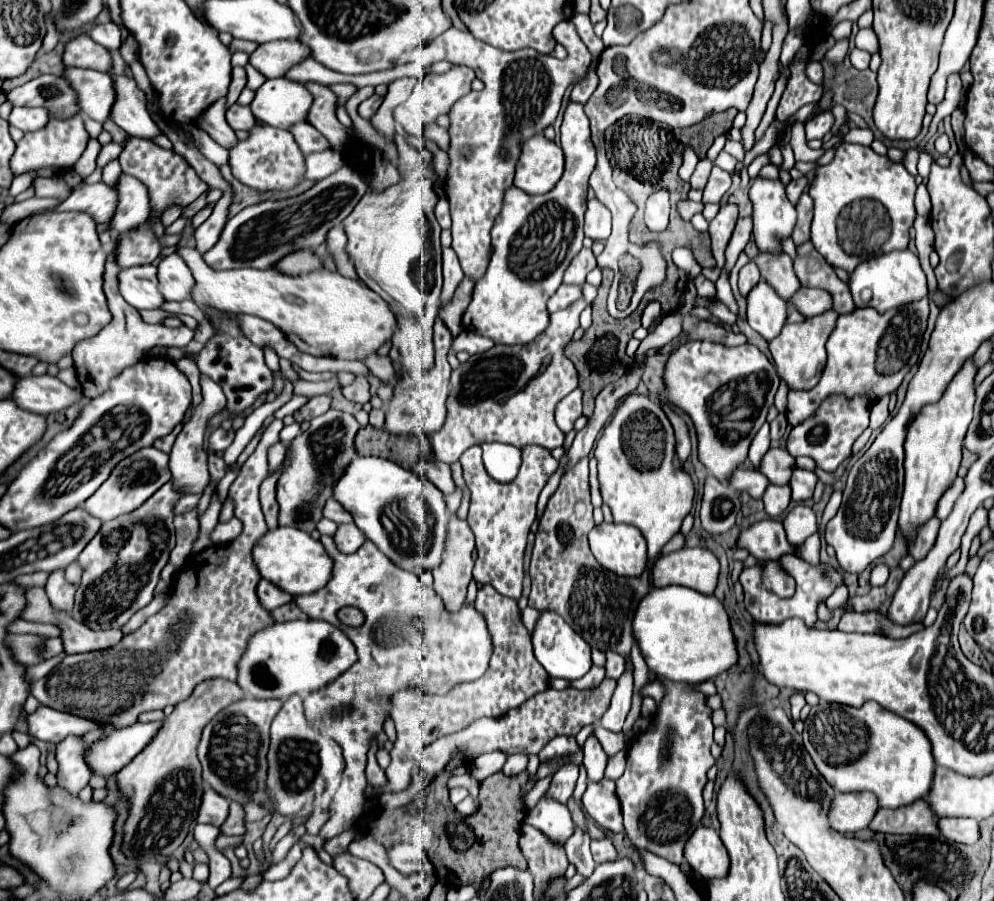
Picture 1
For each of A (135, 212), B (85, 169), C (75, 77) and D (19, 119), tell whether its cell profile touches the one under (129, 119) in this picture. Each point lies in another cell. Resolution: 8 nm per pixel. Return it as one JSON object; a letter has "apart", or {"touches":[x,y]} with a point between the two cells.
{"A":"apart","B":"apart","C":{"touches":[115,97]},"D":"apart"}

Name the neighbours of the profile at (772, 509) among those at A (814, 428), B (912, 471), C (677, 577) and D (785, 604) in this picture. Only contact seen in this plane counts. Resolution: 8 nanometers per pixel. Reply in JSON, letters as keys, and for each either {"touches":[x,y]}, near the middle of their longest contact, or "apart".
{"A":"apart","B":"apart","C":"apart","D":"apart"}

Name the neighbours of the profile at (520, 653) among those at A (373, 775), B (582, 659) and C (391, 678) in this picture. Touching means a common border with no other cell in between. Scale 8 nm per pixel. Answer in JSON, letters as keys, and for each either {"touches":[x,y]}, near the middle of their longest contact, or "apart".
{"A":{"touches":[380,784]},"B":{"touches":[536,657]},"C":{"touches":[462,682]}}

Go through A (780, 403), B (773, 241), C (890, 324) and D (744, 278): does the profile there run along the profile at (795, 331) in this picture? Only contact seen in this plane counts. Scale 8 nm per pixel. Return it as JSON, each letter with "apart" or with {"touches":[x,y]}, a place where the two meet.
{"A":{"touches":[786,382]},"B":"apart","C":{"touches":[824,364]},"D":"apart"}

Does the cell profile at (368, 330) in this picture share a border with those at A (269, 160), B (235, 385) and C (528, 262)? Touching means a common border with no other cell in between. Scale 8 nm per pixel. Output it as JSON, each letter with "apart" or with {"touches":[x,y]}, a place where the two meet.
{"A":"apart","B":{"touches":[218,309]},"C":"apart"}

